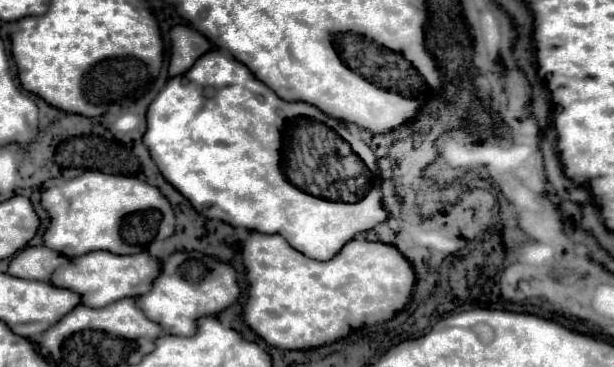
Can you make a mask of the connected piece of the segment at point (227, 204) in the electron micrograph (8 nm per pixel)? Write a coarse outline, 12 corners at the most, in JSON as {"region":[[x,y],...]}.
{"region":[[218,48],[146,108],[194,210],[330,260],[388,218],[280,170],[288,102]]}

